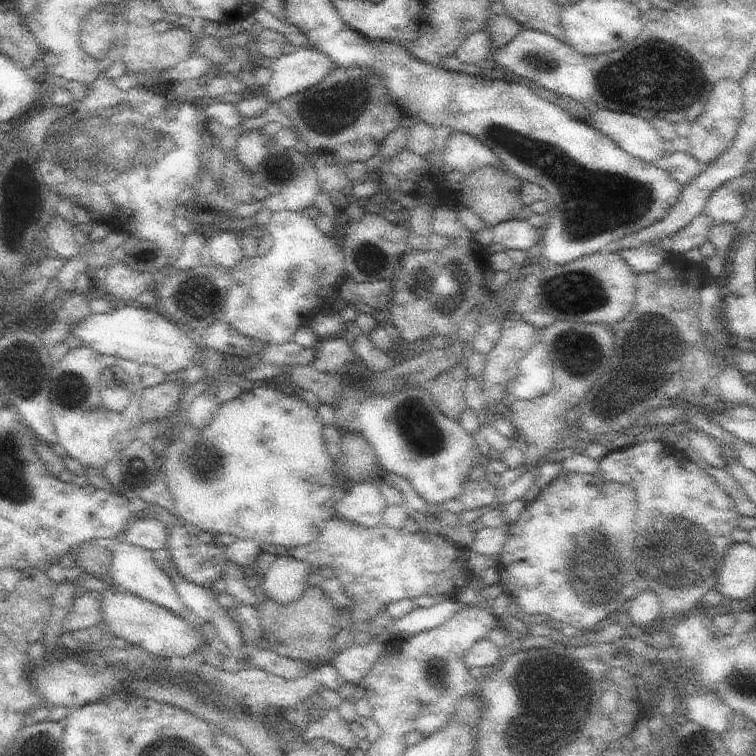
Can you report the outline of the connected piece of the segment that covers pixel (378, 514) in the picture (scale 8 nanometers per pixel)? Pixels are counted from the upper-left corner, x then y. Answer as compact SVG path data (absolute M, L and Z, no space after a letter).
M362 482L348 487L344 497L335 503L335 514L342 520L366 528L380 525L388 503L383 500L376 485Z

